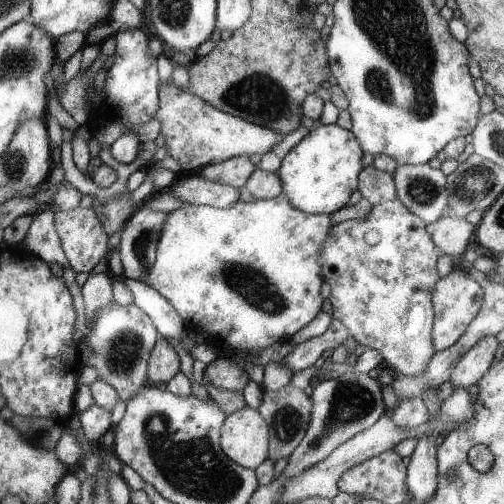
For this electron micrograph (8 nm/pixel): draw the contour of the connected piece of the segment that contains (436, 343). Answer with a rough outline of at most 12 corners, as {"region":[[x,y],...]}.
{"region":[[462,266],[438,278],[432,344],[457,344],[481,313],[484,288]]}

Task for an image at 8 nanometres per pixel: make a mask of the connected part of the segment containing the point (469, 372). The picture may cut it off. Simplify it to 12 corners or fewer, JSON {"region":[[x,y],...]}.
{"region":[[489,335],[451,371],[452,387],[467,390],[492,367],[498,344]]}

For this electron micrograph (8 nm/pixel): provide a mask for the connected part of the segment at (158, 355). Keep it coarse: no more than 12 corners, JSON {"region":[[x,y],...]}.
{"region":[[160,336],[149,359],[148,383],[177,377],[176,350]]}

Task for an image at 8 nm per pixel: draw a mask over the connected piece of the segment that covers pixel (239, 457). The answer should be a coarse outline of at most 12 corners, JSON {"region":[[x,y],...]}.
{"region":[[243,407],[225,419],[220,444],[255,470],[269,458],[269,424]]}

